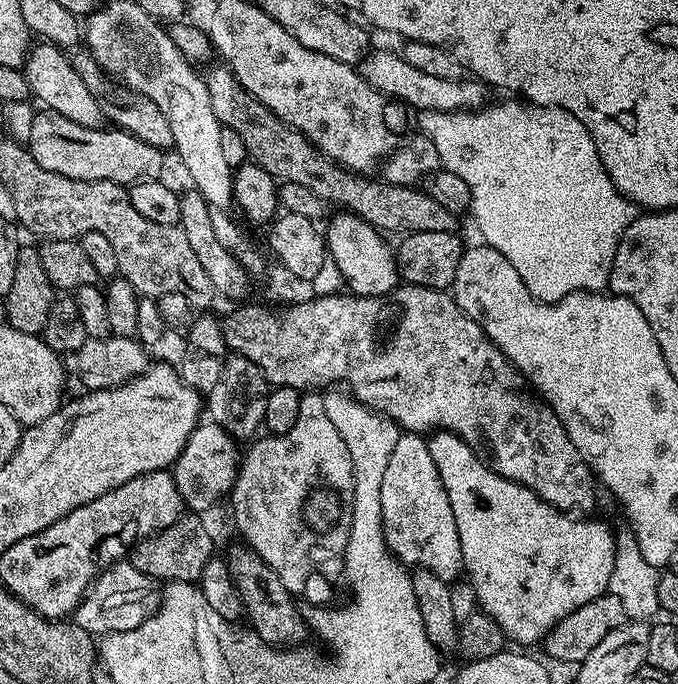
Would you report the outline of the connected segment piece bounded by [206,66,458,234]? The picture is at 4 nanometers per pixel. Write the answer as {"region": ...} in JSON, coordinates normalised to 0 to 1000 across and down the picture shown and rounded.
{"region":[[[323,96],[324,99],[313,99],[304,105],[304,121],[307,124],[307,136],[310,137],[310,155],[316,155],[316,167],[324,174],[326,183],[339,190],[345,190],[364,222],[364,232],[373,240],[386,243],[386,249],[397,251],[409,265],[438,268],[451,272],[469,285],[479,295],[491,298],[503,298],[503,306],[524,310],[527,316],[540,323],[541,327],[550,327],[560,335],[562,341],[590,339],[588,342],[600,342],[605,339],[673,339],[676,330],[676,319],[670,313],[664,313],[664,307],[653,304],[646,295],[640,295],[640,289],[631,287],[630,279],[618,278],[615,273],[600,275],[599,272],[587,272],[575,269],[565,262],[544,260],[537,254],[527,254],[513,250],[512,246],[503,246],[501,241],[475,227],[463,212],[445,197],[440,190],[434,190],[422,178],[416,178],[409,173],[398,159],[386,149],[381,149],[381,143],[375,143],[364,132],[360,130],[350,118],[348,110],[338,102],[335,96]]]}

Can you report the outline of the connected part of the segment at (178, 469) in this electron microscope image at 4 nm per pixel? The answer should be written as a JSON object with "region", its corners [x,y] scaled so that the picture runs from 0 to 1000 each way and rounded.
{"region":[[[291,620],[280,640],[274,640],[274,652],[251,686],[271,730],[273,744],[289,751],[301,751],[305,743],[316,741],[329,725],[332,730],[341,721],[351,683],[348,654],[350,645],[324,620]]]}

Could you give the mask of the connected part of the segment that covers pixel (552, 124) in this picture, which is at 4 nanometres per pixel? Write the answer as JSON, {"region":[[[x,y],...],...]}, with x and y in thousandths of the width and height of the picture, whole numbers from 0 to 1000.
{"region":[[[767,143],[743,145],[749,146],[740,148],[739,152],[726,149],[715,156],[683,164],[619,164],[617,170],[619,173],[618,192],[631,199],[634,208],[640,208],[653,250],[676,254],[676,260],[681,260],[681,266],[687,266],[687,272],[693,272],[693,289],[696,291],[693,316],[702,320],[702,327],[708,332],[709,342],[714,344],[712,355],[721,363],[735,365],[735,371],[740,371],[752,383],[752,389],[758,389],[758,395],[764,395],[764,406],[770,406],[776,424],[782,424],[782,430],[789,439],[819,444],[820,440],[839,433],[842,427],[875,428],[895,423],[906,371],[912,365],[912,354],[917,348],[923,330],[929,330],[929,325],[938,322],[940,300],[922,289],[906,272],[900,254],[888,243],[885,227],[876,213],[876,202],[870,202],[864,184],[858,184],[858,178],[853,178],[853,173],[847,173],[847,167],[817,155],[780,152]]]}

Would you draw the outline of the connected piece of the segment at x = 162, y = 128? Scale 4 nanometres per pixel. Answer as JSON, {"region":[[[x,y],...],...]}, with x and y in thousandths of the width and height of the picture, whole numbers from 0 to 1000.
{"region":[[[128,73],[114,75],[112,79],[112,83],[109,80],[105,83],[103,91],[109,96],[115,114],[121,114],[121,120],[127,120],[127,132],[133,132],[137,143],[147,151],[147,168],[161,183],[176,187],[178,193],[189,193],[190,197],[227,216],[248,219],[255,215],[257,190],[251,190],[251,178],[245,178],[245,167],[239,167],[239,161],[233,161],[233,155],[227,155],[227,149],[221,149],[221,143],[215,143],[206,135],[195,133],[193,129],[181,127],[164,115]]]}

